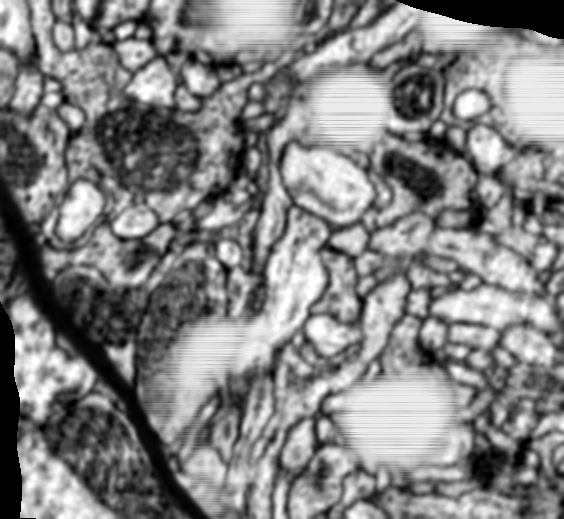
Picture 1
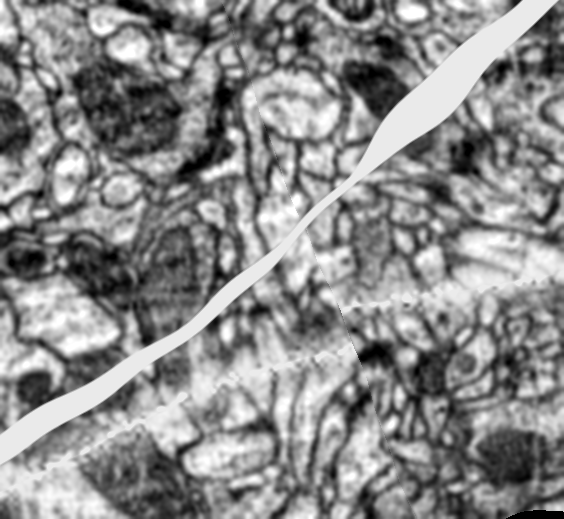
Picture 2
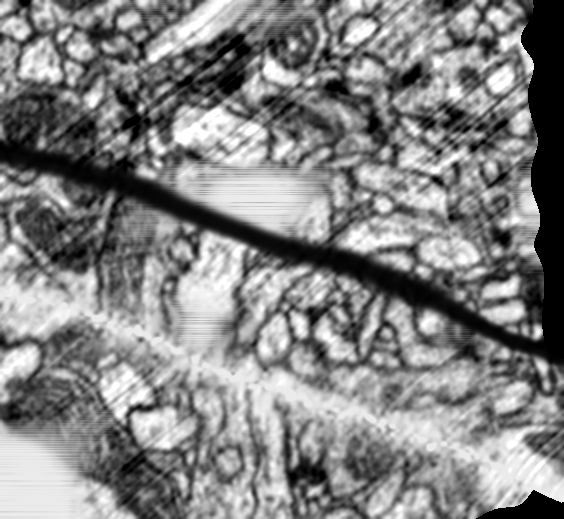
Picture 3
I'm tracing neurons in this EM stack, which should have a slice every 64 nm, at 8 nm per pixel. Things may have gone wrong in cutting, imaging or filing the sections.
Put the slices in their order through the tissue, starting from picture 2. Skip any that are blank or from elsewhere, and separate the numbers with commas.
2, 1, 3

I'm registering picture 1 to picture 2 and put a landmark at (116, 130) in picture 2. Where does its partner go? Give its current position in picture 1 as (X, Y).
(135, 168)

